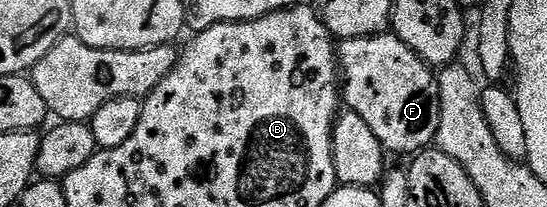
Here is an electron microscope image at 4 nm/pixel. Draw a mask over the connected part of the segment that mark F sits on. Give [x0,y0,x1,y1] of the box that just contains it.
[337,33,439,157]

